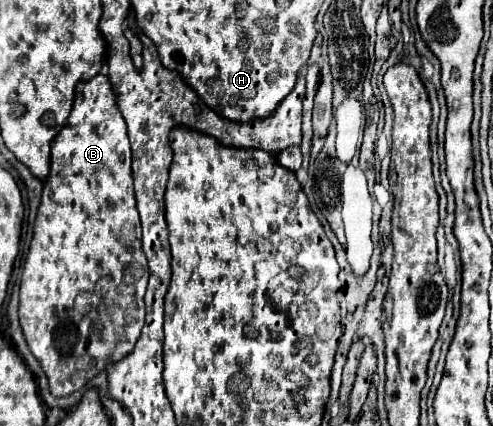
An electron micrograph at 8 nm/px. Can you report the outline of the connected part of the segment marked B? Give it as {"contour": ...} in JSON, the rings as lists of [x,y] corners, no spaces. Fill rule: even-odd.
{"contour":[[[104,75],[92,77],[90,81],[84,83],[82,91],[78,91],[78,93],[80,93],[80,97],[74,99],[66,125],[52,141],[50,175],[44,181],[42,207],[34,221],[34,235],[32,235],[32,243],[30,243],[30,251],[28,251],[28,257],[24,263],[22,283],[20,283],[20,325],[22,325],[30,351],[34,353],[34,357],[40,361],[44,373],[48,375],[50,391],[58,397],[66,397],[66,395],[82,389],[88,379],[92,379],[102,369],[106,369],[110,363],[116,363],[118,359],[122,359],[122,355],[128,355],[132,351],[132,347],[140,335],[142,323],[144,323],[144,293],[146,293],[146,285],[148,285],[148,263],[146,263],[146,257],[144,257],[144,251],[140,245],[142,243],[140,241],[140,219],[138,219],[138,211],[136,211],[136,203],[134,203],[134,187],[132,187],[132,171],[130,171],[130,143],[128,143],[128,135],[126,135],[126,123],[116,107],[116,97],[114,97],[108,77],[104,77]],[[122,287],[130,293],[128,301],[124,295],[124,303],[120,297]]]}

